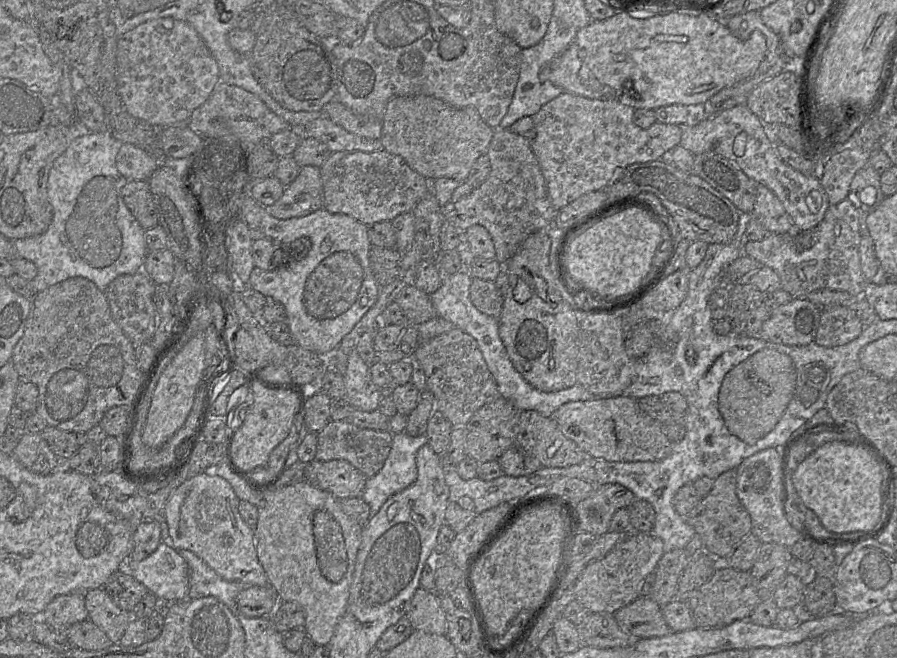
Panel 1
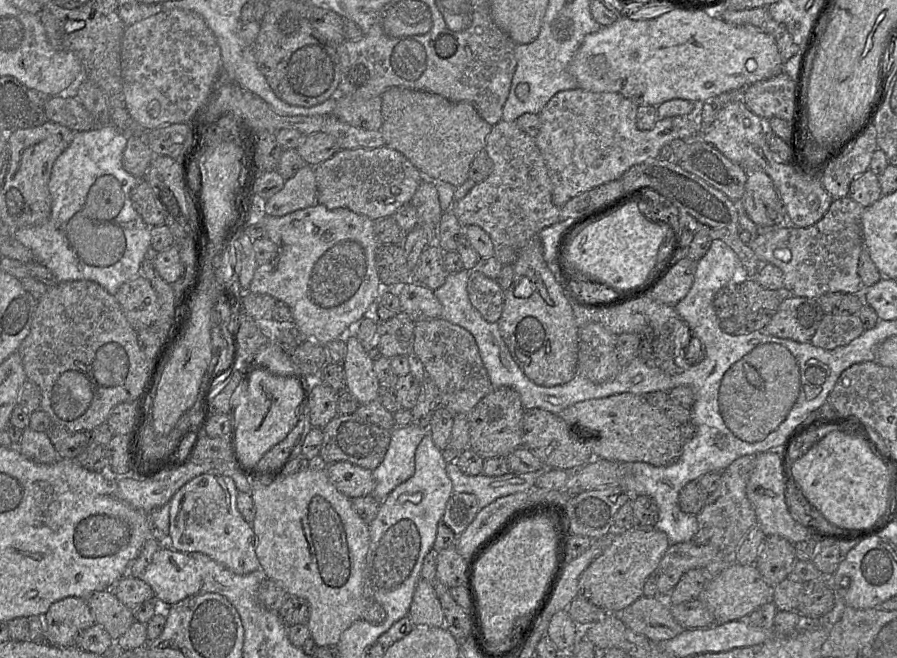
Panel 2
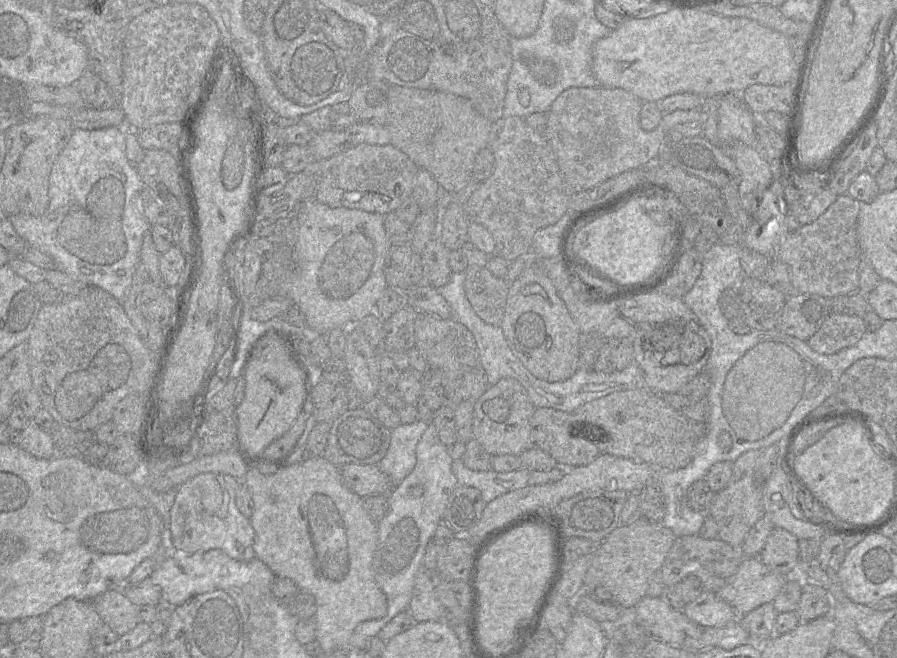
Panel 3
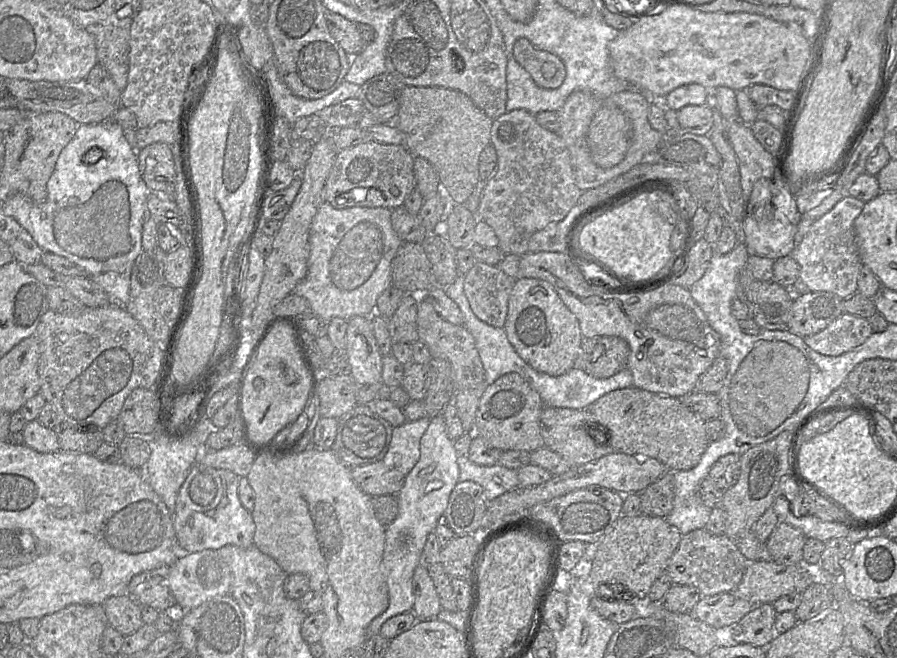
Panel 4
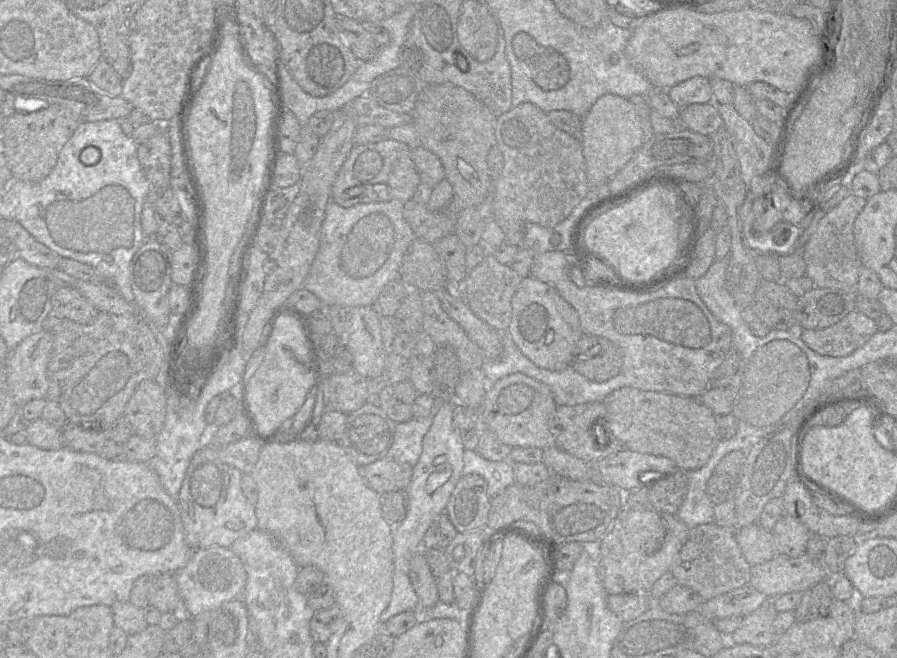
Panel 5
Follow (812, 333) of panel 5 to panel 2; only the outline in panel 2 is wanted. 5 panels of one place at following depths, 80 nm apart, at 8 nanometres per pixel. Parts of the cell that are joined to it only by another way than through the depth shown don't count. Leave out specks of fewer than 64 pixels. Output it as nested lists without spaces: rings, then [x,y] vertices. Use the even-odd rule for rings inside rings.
[[[825,314],[810,343],[831,350],[849,344],[864,331],[857,315]]]

